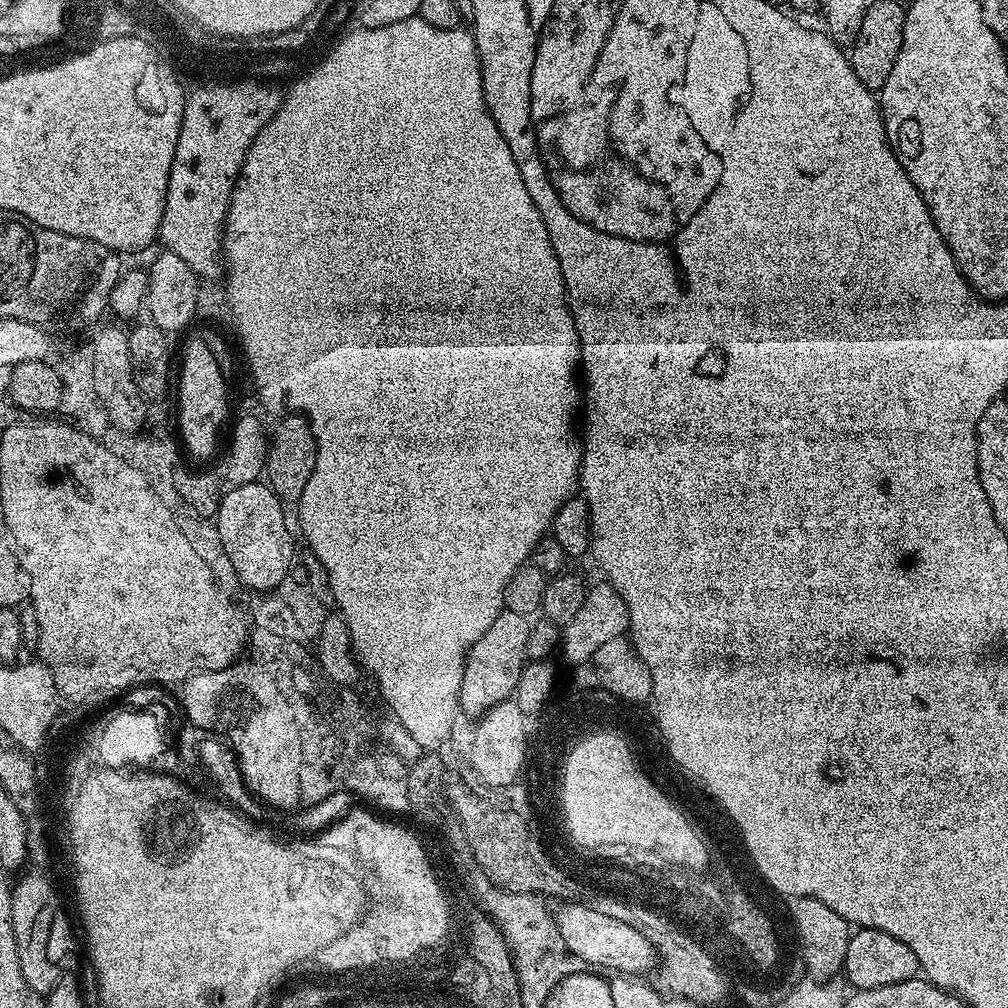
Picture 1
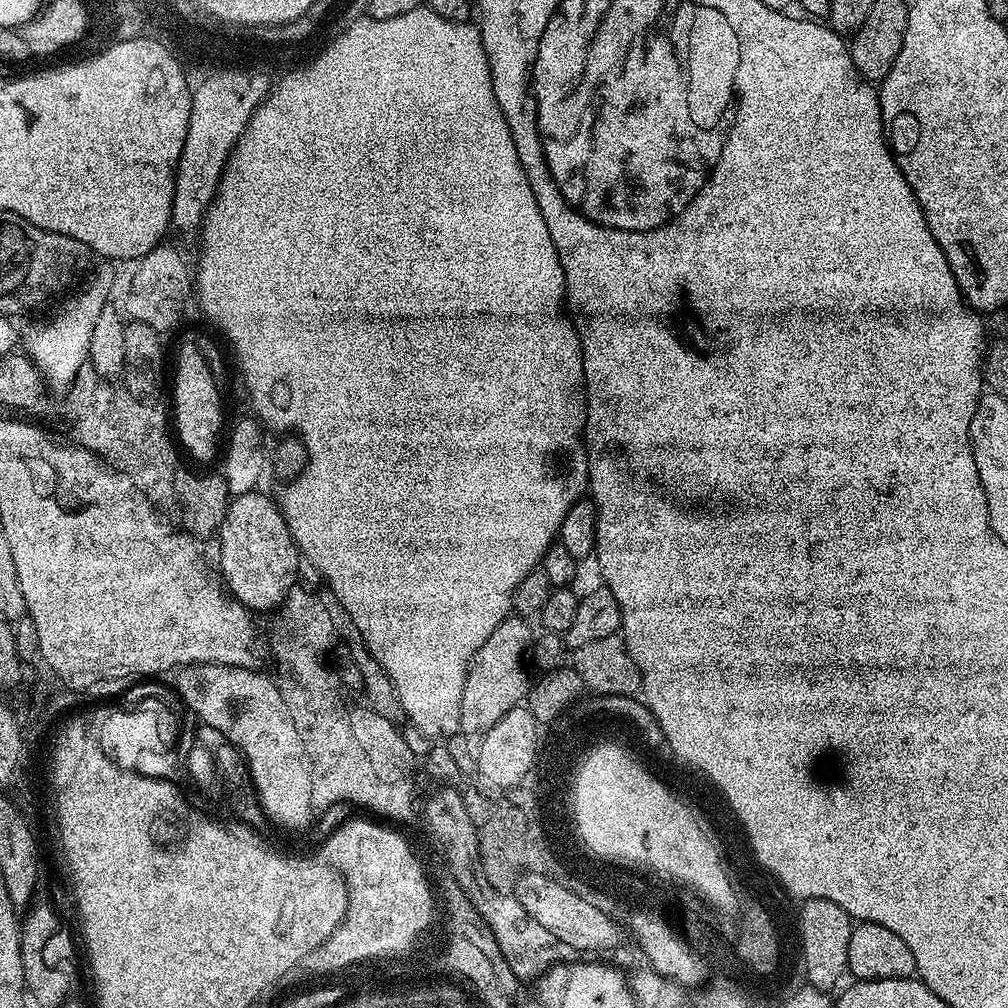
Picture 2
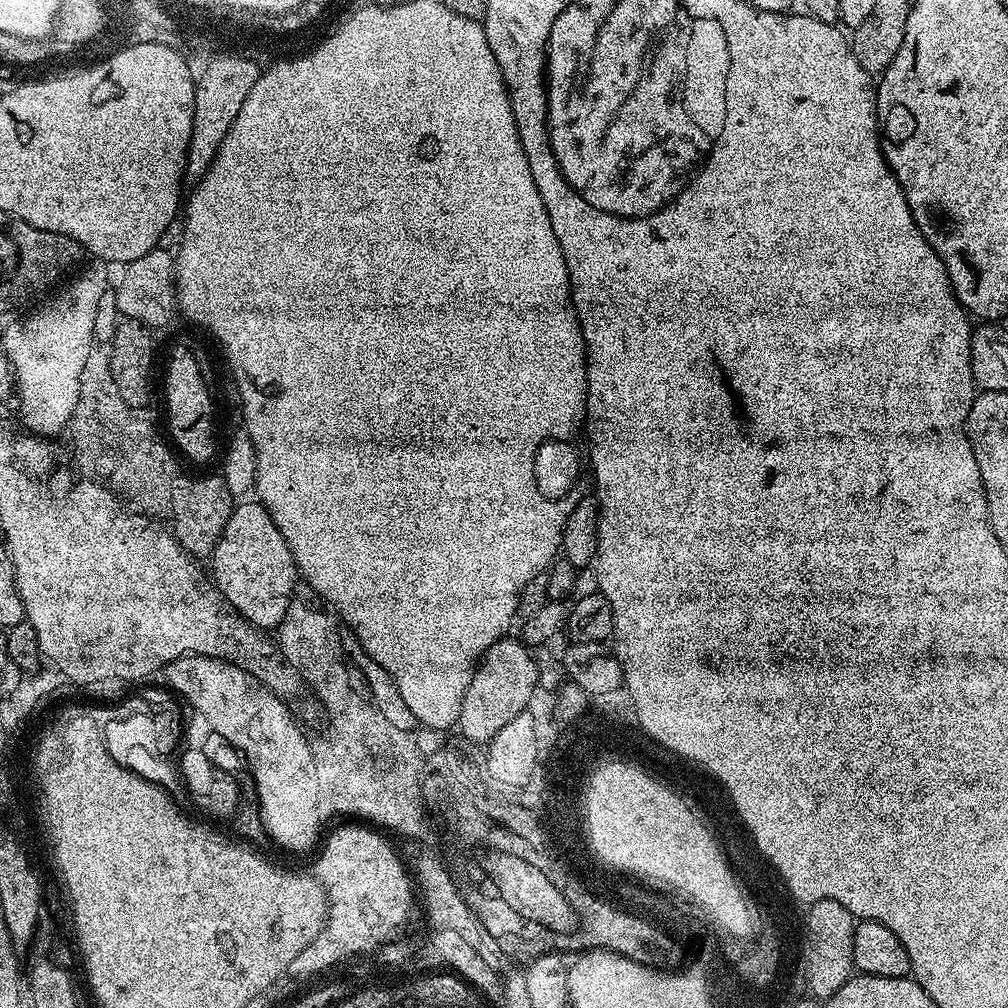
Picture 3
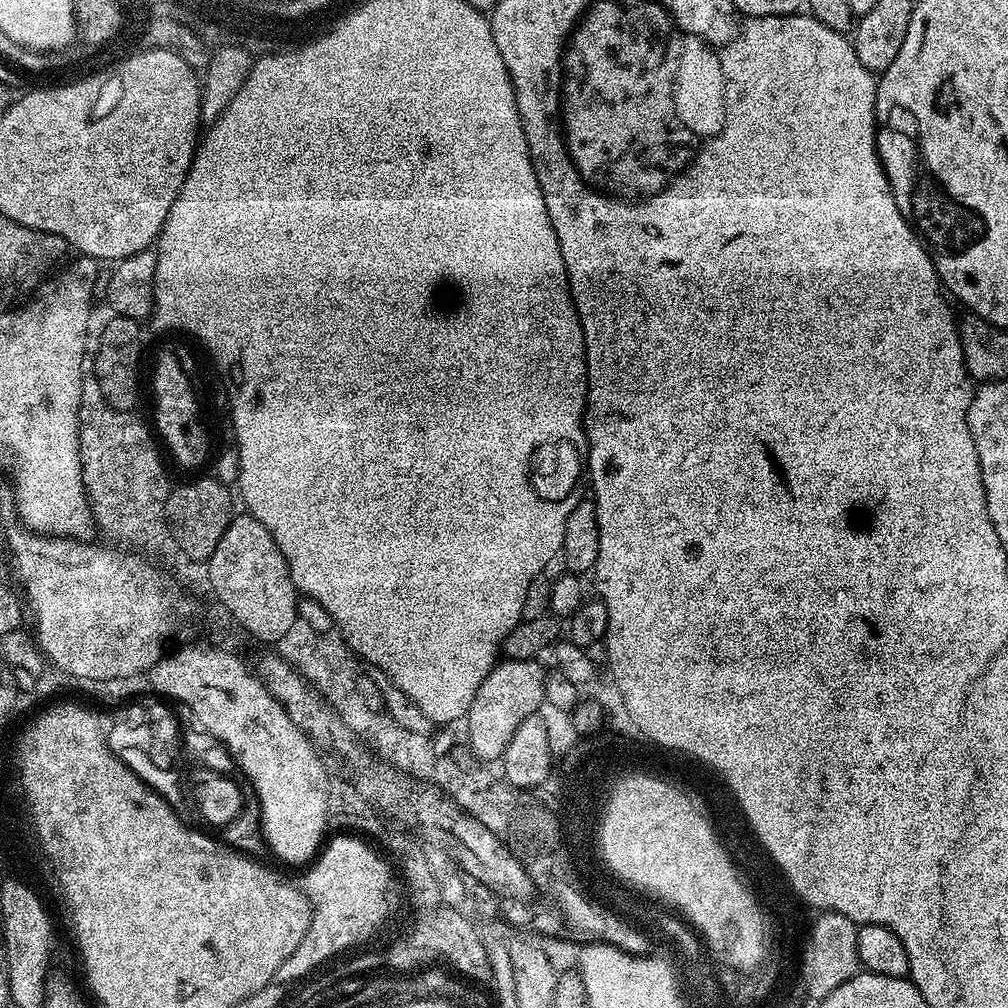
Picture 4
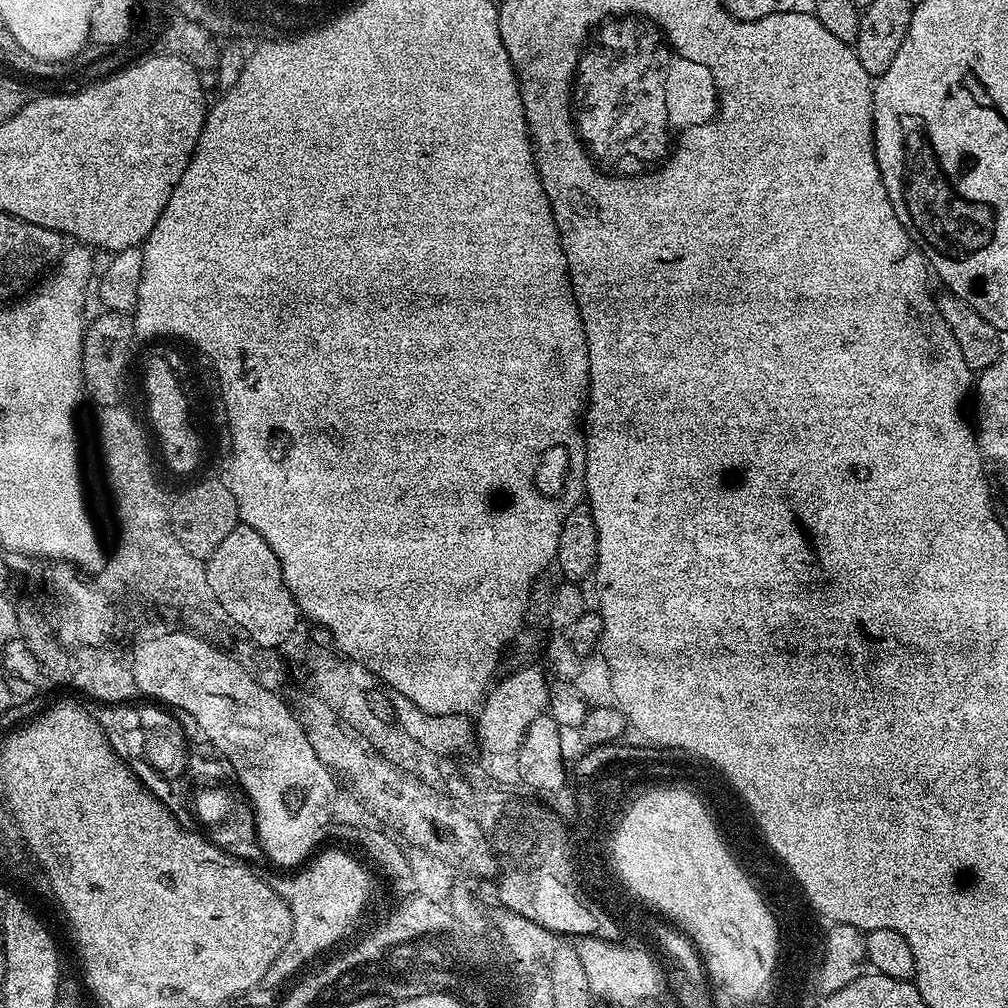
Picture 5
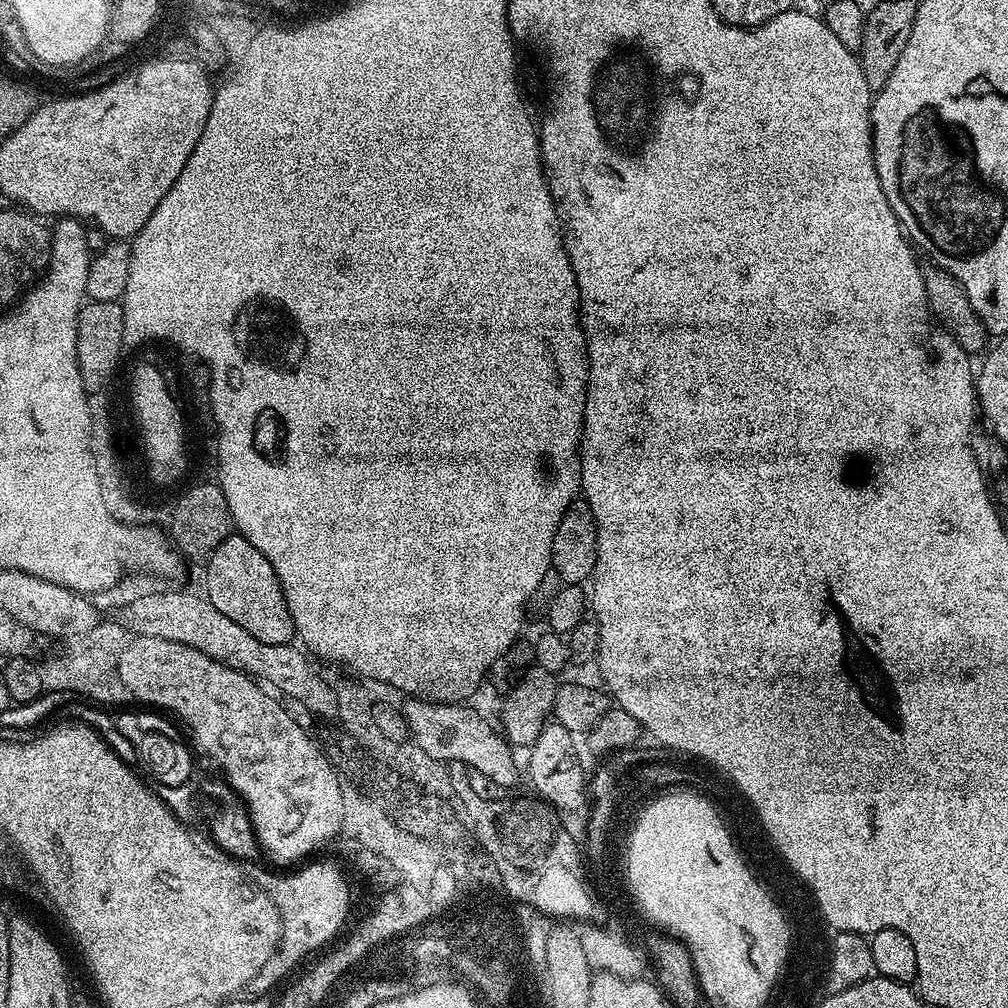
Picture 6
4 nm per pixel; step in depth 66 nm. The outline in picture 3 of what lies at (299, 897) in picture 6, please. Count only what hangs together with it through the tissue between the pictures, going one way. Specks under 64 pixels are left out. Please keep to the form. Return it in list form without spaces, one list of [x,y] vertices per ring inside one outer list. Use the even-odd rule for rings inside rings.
[[[346,822],[342,826],[345,830],[354,830],[354,834],[350,832],[346,836],[344,832],[340,836],[338,826],[333,827],[312,869],[334,906],[334,920],[316,944],[296,958],[292,964],[294,972],[318,970],[340,956],[378,944],[396,930],[408,908],[408,882],[394,858],[392,842],[383,833],[364,824]]]

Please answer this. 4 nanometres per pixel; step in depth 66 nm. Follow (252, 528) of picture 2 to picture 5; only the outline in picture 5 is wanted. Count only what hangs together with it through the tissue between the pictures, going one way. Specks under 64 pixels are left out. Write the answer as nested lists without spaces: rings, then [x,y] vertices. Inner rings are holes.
[[[243,522],[231,534],[227,540],[218,544],[218,548],[206,561],[211,571],[211,583],[220,602],[260,643],[274,644],[278,648],[287,645],[292,631],[298,627],[298,609],[277,568],[276,560],[261,540],[257,539],[255,532],[249,532],[249,527]]]

